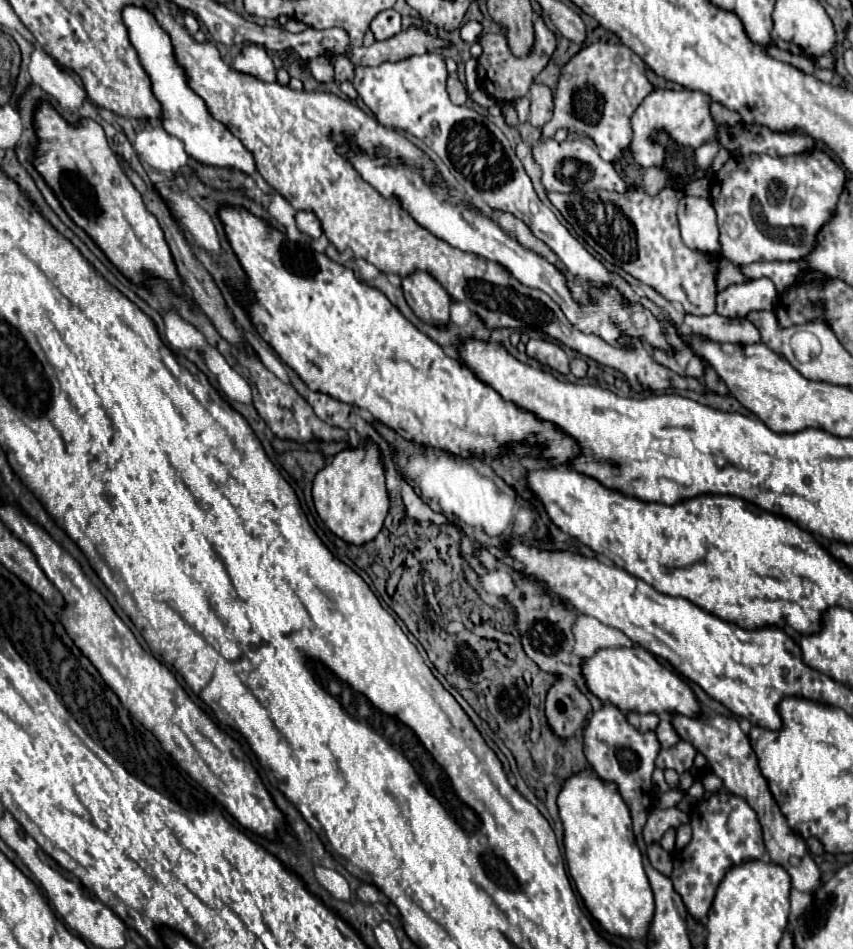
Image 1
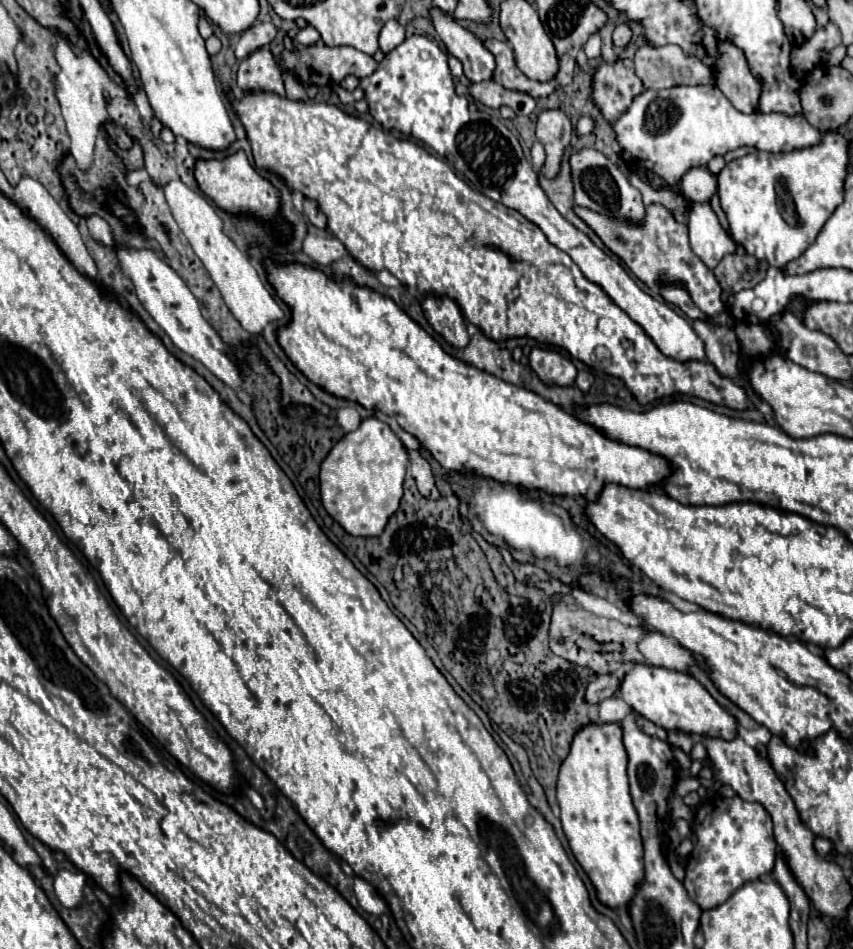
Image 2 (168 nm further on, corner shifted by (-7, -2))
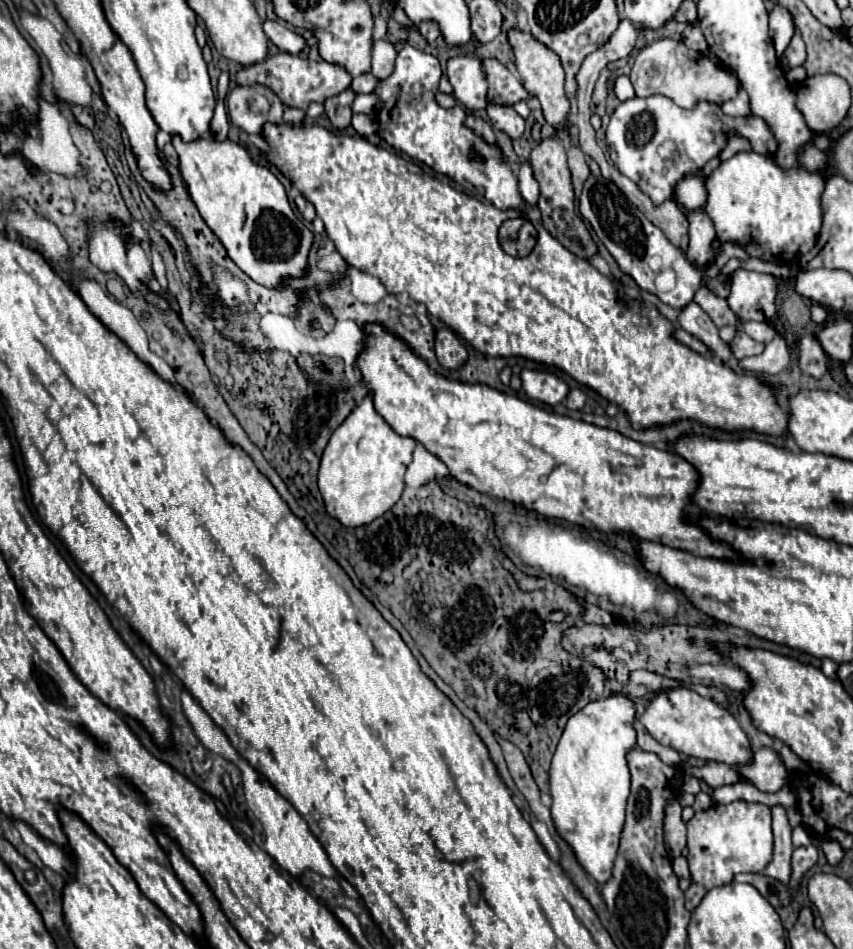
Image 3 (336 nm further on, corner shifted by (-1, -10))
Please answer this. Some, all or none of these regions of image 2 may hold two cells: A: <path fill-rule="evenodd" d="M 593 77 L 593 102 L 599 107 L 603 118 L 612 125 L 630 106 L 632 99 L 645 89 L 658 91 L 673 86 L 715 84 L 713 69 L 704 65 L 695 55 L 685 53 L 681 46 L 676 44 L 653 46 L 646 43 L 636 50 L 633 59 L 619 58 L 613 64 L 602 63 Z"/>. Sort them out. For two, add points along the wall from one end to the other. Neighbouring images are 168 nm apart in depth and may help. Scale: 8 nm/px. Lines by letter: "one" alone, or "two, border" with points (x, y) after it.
A: two, border (633, 59), (633, 71), (645, 88)

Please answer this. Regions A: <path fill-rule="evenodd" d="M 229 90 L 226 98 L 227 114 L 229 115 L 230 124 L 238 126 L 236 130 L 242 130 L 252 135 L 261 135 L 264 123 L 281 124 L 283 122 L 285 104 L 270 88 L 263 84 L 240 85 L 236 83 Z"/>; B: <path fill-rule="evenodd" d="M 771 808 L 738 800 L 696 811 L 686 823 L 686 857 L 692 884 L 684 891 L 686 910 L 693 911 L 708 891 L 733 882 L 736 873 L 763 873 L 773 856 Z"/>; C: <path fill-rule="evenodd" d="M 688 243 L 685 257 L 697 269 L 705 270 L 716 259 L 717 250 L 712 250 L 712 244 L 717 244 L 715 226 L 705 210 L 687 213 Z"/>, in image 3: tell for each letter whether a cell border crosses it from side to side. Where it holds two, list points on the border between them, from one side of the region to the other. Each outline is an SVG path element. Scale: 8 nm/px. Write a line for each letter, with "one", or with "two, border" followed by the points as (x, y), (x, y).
A: one
B: one
C: one

